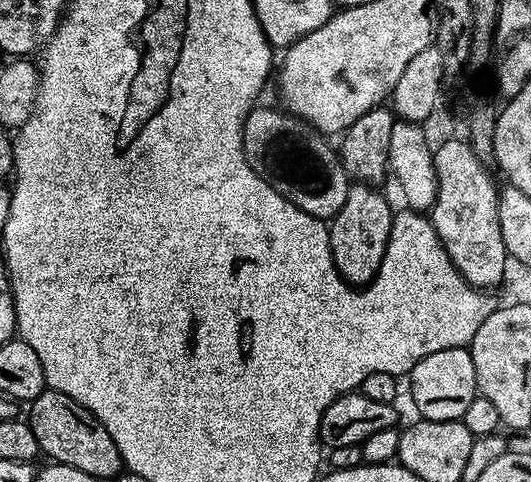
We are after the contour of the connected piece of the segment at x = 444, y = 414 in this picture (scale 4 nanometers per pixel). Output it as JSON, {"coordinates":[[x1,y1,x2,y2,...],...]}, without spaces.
{"coordinates":[[466,346,441,348,441,352,425,356,412,368,409,381,411,381,411,398,419,409,420,419,458,422,465,416,465,408,469,408,469,404,473,404,473,400,477,397,473,356]]}

